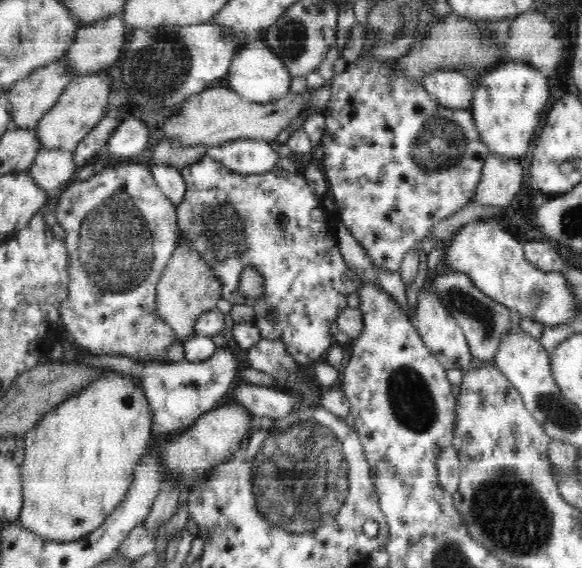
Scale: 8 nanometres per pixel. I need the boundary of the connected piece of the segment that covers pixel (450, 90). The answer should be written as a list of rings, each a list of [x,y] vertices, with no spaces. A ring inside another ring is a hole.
[[[435,70],[423,76],[420,83],[431,98],[445,108],[468,110],[471,106],[474,86],[461,71]]]

